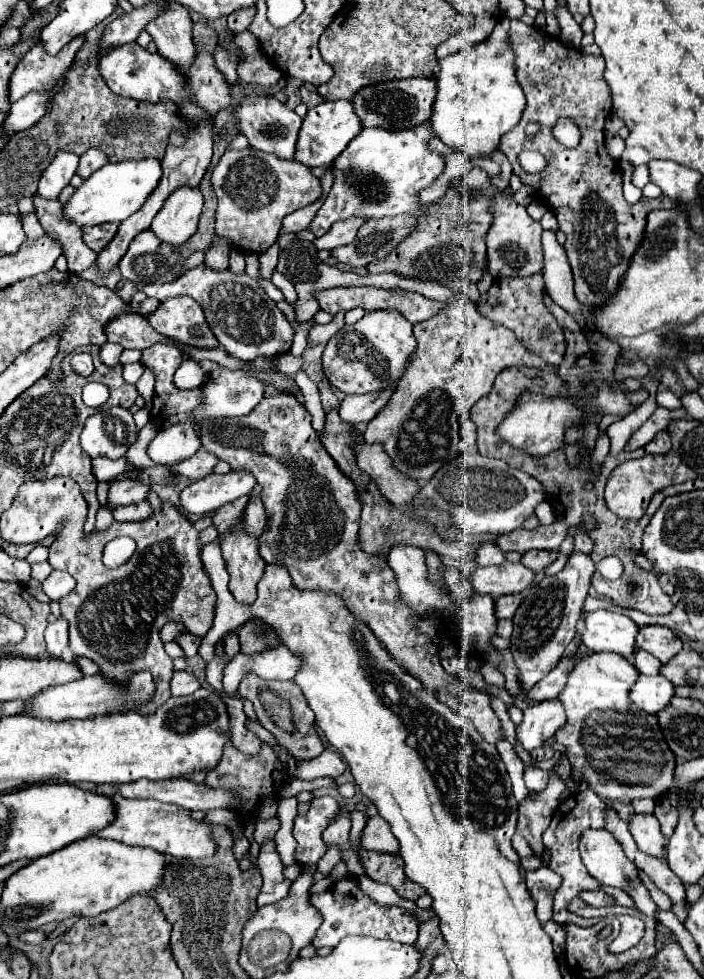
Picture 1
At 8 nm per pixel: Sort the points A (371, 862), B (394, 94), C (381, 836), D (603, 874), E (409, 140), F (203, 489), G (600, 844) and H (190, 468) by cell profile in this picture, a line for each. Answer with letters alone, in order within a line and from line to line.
A
B
C
D G
E
F
H

